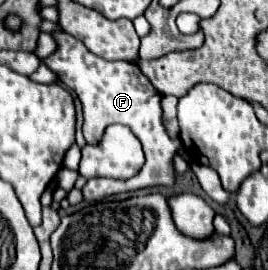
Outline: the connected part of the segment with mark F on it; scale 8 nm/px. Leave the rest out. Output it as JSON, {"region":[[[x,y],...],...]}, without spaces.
{"region":[[[57,30],[51,36],[57,42],[57,50],[43,62],[47,64],[49,70],[57,74],[57,78],[67,88],[71,88],[79,96],[83,104],[83,136],[87,144],[97,144],[103,136],[103,130],[109,124],[125,124],[141,140],[145,152],[145,164],[137,176],[133,176],[131,180],[91,178],[83,186],[83,198],[87,202],[97,202],[121,192],[133,192],[155,186],[169,186],[169,188],[175,186],[173,156],[179,152],[181,142],[177,138],[167,136],[167,128],[163,124],[161,94],[149,82],[149,78],[133,62],[109,62],[91,54],[77,38],[69,36],[65,30]]]}

